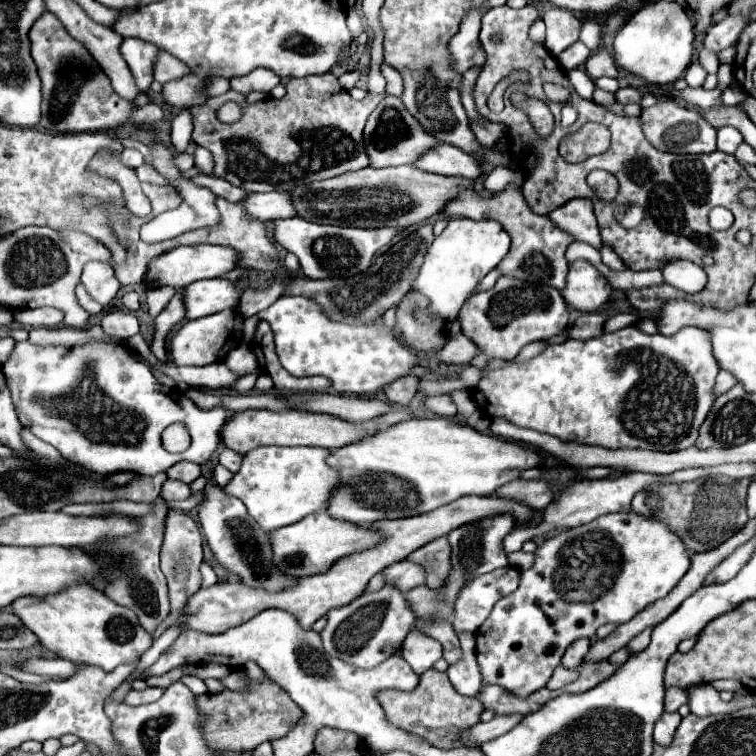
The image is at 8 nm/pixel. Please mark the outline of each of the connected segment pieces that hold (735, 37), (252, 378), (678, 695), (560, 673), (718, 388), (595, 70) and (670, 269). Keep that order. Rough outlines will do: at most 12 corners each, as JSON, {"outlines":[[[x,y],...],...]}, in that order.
{"outlines":[[[727,15],[709,27],[703,47],[719,53],[733,47],[747,15]],[[259,371],[249,373],[233,385],[235,391],[251,391]],[[681,687],[665,689],[665,711],[675,713],[687,703]],[[565,667],[555,669],[549,689],[559,689],[577,679],[577,671]],[[719,371],[715,397],[729,391],[737,379],[727,371]],[[607,47],[591,53],[587,73],[591,79],[619,75]],[[675,259],[661,269],[665,281],[685,293],[705,287],[703,267]]]}

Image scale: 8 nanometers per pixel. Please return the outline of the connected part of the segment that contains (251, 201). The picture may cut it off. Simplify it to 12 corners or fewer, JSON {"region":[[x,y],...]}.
{"region":[[285,191],[245,195],[241,207],[259,221],[295,215]]}

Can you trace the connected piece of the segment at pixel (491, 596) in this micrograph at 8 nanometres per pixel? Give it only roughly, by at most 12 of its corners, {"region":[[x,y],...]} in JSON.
{"region":[[509,565],[465,583],[451,617],[475,633],[493,605],[519,587]]}

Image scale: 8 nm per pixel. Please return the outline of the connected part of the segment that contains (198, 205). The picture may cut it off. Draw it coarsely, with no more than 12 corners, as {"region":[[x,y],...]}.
{"region":[[165,143],[149,145],[155,169],[177,187],[183,203],[141,227],[145,243],[215,227],[219,211],[209,189],[173,165]]}

